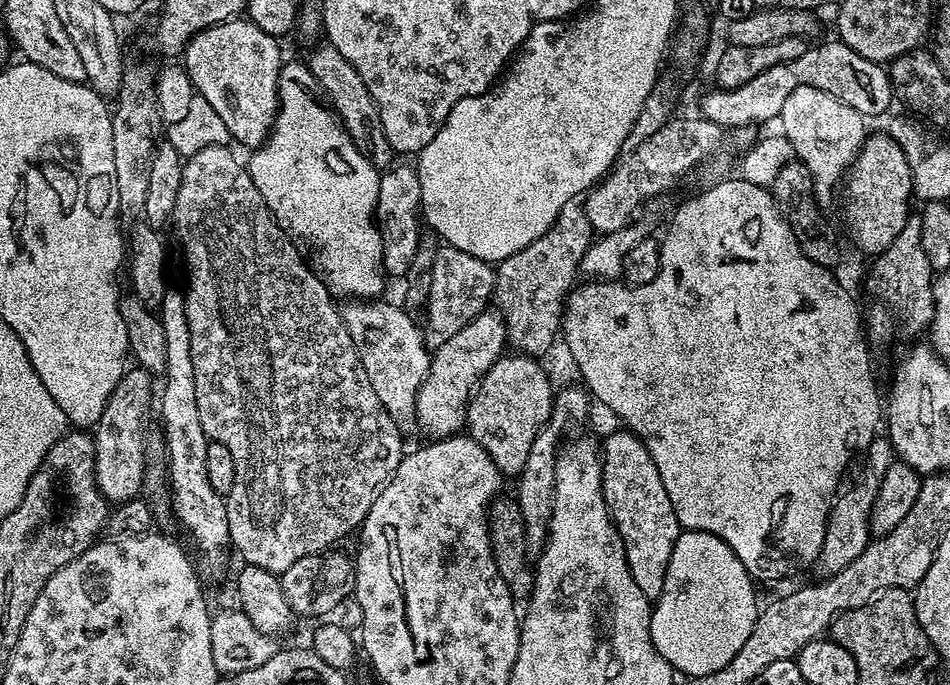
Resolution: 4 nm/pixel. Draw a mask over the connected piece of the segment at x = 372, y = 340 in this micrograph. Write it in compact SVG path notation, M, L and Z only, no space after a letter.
M344 302L339 305L340 317L354 342L354 350L364 367L374 394L400 428L401 433L416 432L416 399L418 390L432 364L430 349L424 343L424 334L419 323L399 303Z

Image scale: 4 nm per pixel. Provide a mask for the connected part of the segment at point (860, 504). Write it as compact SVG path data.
M878 436L875 440L871 440L863 456L864 469L853 478L852 485L848 489L845 487L833 499L832 506L828 510L828 525L822 538L822 550L814 565L815 571L821 572L821 577L827 578L846 570L846 566L850 566L850 562L854 562L854 558L858 558L858 554L862 554L862 550L866 550L870 542L872 536L870 518L874 502L878 498L882 478L886 478L886 470L892 465L896 455L892 441L886 436Z

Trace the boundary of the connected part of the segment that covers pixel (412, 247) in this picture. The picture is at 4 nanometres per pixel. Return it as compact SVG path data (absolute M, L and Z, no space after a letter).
M396 162L380 172L376 225L380 227L380 237L382 238L383 271L389 277L402 278L406 274L406 270L410 270L410 262L414 262L414 254L418 250L418 242L422 235L421 198L422 186L418 182L418 174L411 163L399 164Z

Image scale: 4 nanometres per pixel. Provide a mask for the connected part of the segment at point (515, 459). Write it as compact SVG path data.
M523 354L501 356L480 379L468 403L467 435L490 454L494 466L505 477L519 477L526 458L530 458L534 438L538 438L552 416L554 387L540 364L543 363L539 359Z

